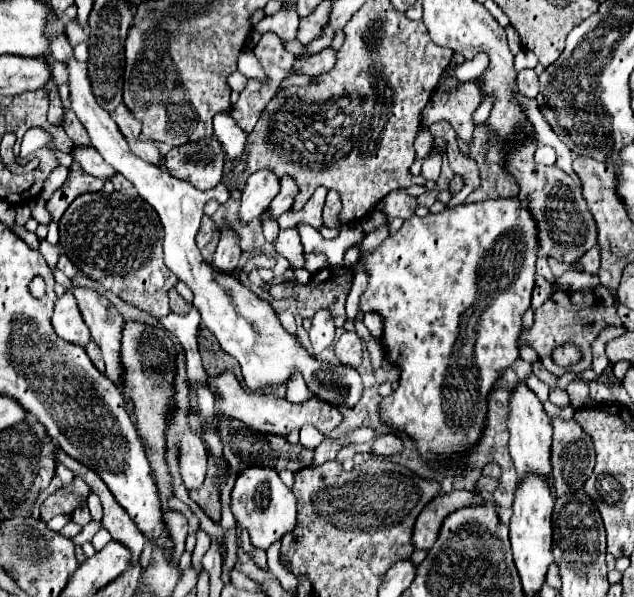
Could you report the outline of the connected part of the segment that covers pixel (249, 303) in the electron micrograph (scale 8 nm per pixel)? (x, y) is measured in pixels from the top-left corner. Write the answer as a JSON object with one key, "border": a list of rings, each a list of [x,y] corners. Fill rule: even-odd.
{"border":[[[55,16],[47,24],[47,38],[51,42],[49,50],[55,60],[69,64],[69,90],[71,90],[71,108],[75,110],[77,118],[83,122],[91,144],[99,150],[103,160],[113,166],[119,174],[123,174],[133,186],[137,188],[139,196],[155,208],[155,212],[161,218],[165,240],[165,264],[169,270],[177,274],[181,282],[185,282],[193,290],[193,306],[199,310],[203,324],[213,332],[213,336],[219,340],[221,348],[237,358],[241,364],[241,372],[245,378],[245,384],[251,390],[259,390],[265,386],[279,386],[287,384],[293,376],[293,372],[303,374],[307,388],[317,396],[319,400],[331,402],[331,404],[347,404],[355,406],[361,400],[363,382],[361,374],[353,366],[341,366],[331,364],[325,360],[317,360],[313,354],[307,352],[307,348],[301,344],[301,340],[293,334],[289,334],[273,310],[273,306],[267,300],[261,300],[249,286],[245,286],[239,278],[227,278],[227,274],[215,274],[211,270],[211,264],[205,262],[199,254],[199,248],[195,246],[195,232],[199,232],[201,218],[203,218],[203,206],[207,200],[217,198],[221,204],[227,202],[229,190],[221,182],[219,186],[211,190],[195,190],[189,182],[181,182],[177,178],[171,178],[163,166],[153,166],[139,156],[135,156],[129,150],[127,140],[123,134],[119,134],[119,128],[115,126],[115,120],[111,114],[101,108],[91,92],[91,84],[87,78],[87,64],[77,62],[73,58],[73,48],[63,32],[63,20]]]}

